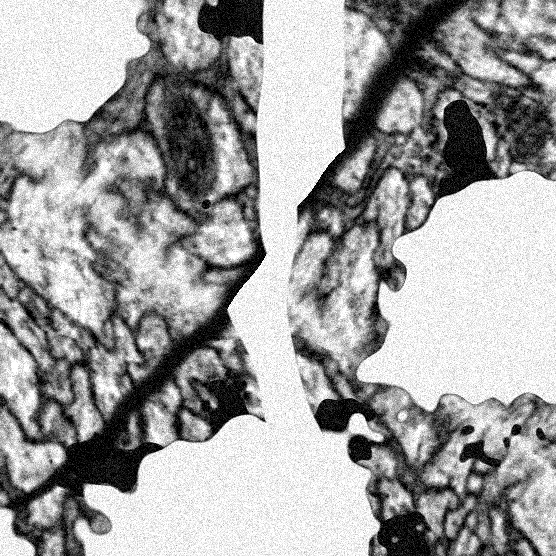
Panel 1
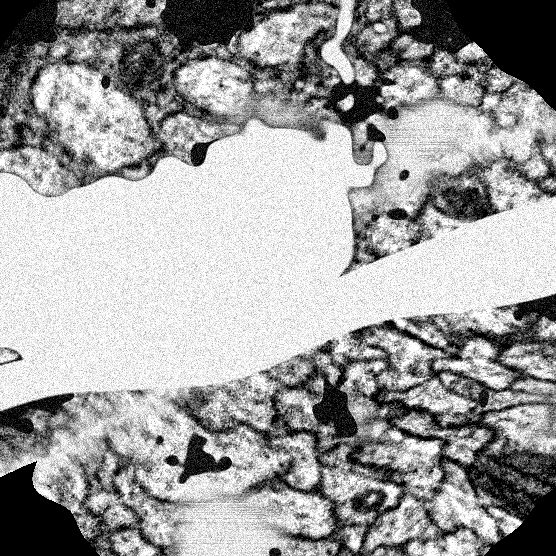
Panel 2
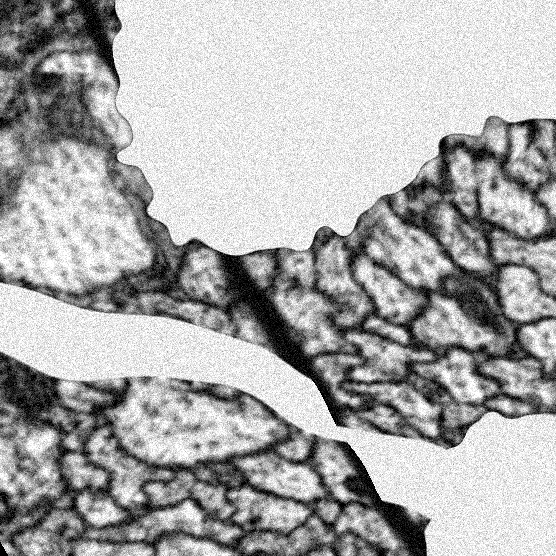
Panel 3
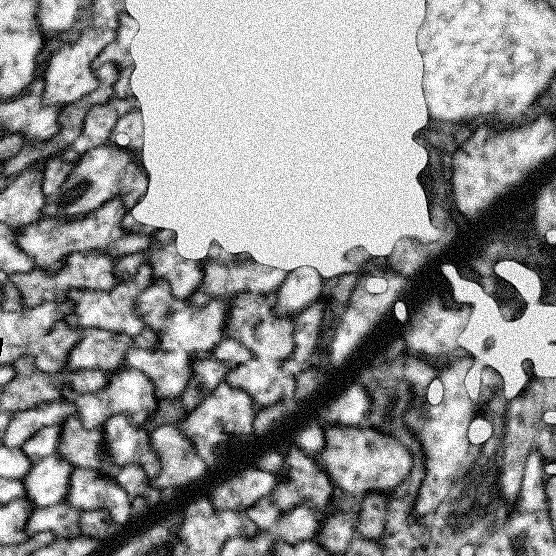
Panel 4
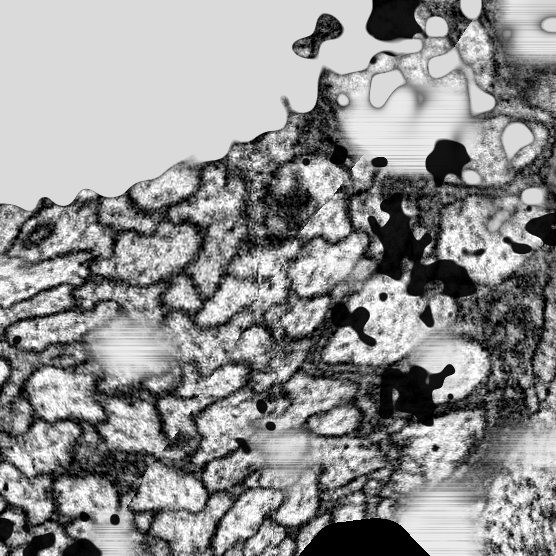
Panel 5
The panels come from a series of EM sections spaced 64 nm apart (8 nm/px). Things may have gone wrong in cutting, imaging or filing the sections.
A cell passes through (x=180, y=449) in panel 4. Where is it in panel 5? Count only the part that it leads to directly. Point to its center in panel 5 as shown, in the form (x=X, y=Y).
(x=164, y=486)

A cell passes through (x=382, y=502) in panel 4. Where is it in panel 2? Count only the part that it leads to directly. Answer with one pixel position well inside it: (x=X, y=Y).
(x=372, y=37)

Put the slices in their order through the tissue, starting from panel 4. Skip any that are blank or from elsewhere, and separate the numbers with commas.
4, 1, 2, 3, 5

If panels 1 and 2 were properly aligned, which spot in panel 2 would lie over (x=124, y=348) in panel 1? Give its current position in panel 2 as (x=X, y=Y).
(x=282, y=447)

